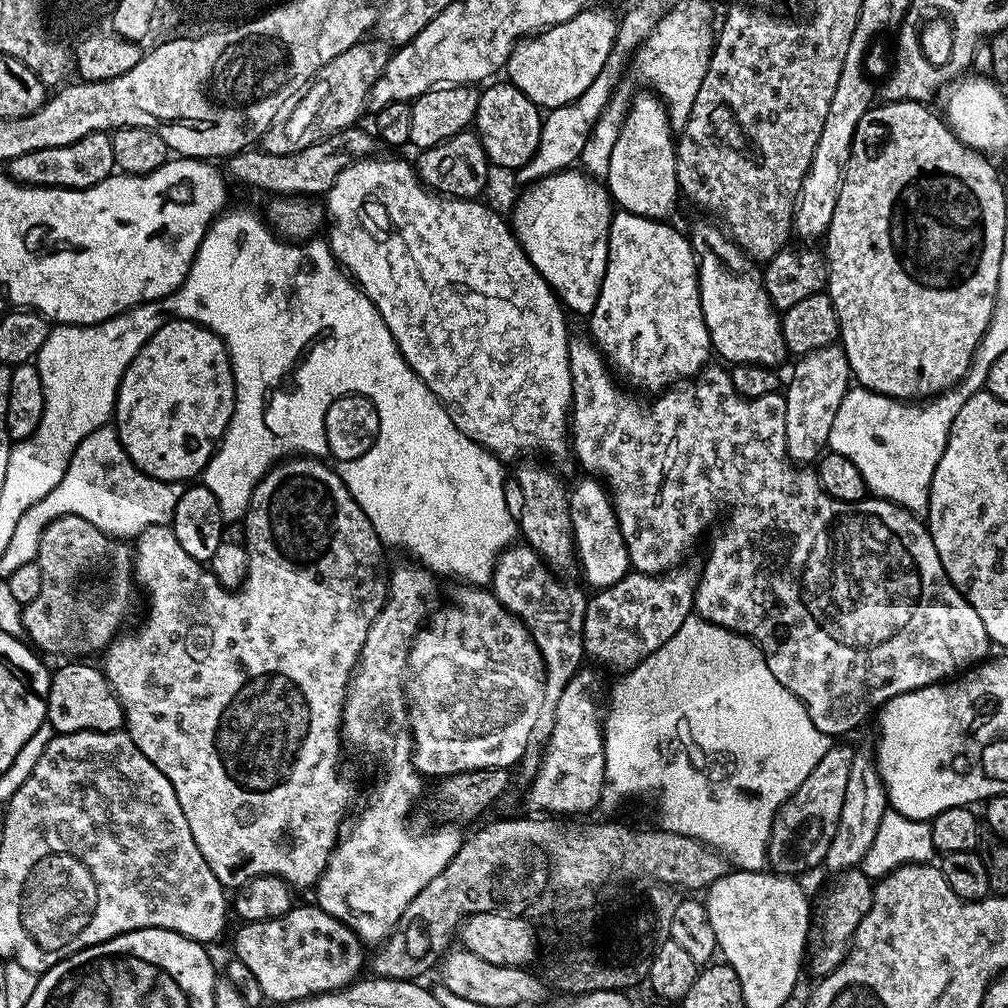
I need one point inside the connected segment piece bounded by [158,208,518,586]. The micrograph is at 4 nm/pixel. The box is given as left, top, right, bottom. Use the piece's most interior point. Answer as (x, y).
(299, 335)

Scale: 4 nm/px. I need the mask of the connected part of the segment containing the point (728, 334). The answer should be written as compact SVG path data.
M715 219L696 220L690 239L700 273L702 314L710 334L712 351L721 361L733 364L764 364L776 368L789 355L782 338L781 313L764 289L764 277L757 261L737 246Z

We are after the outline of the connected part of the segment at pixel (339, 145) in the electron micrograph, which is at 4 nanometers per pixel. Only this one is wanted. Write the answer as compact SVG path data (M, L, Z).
M360 127L343 128L306 146L306 150L294 150L290 154L270 154L253 146L227 157L227 175L240 184L249 184L250 187L261 188L264 192L276 192L272 194L282 198L305 198L304 196L316 196L319 192L320 195L327 193L338 174L342 174L348 164L353 160L365 159L377 151L373 133Z

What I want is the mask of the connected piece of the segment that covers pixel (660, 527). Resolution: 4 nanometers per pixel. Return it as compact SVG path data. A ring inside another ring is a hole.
M572 334L568 337L568 361L572 375L570 446L573 457L576 456L590 471L587 473L600 477L605 482L615 505L616 516L620 520L622 538L625 539L631 567L635 571L645 572L647 576L659 576L677 567L683 561L680 559L683 558L684 552L691 550L696 536L702 535L715 522L716 515L723 508L729 508L732 513L729 514L724 529L713 538L704 572L702 568L698 576L695 615L712 624L729 628L740 636L754 638L770 666L770 674L774 674L774 678L778 678L778 682L782 682L782 686L786 686L790 694L797 696L806 705L810 722L814 722L814 726L822 730L822 734L844 738L847 732L854 731L872 711L873 715L890 698L959 677L973 666L979 665L989 655L987 652L988 648L990 649L990 641L986 626L982 626L978 610L970 606L968 599L952 585L950 578L944 575L938 550L934 550L934 542L930 538L925 521L919 515L879 498L865 498L858 502L832 500L820 487L820 479L815 471L798 466L796 461L790 459L786 450L786 402L780 392L771 392L762 398L748 400L734 390L731 371L712 362L691 380L681 380L679 384L671 385L655 398L649 399L652 400L649 404L643 404L616 385L617 377L604 353L596 347L591 335L583 335Z

